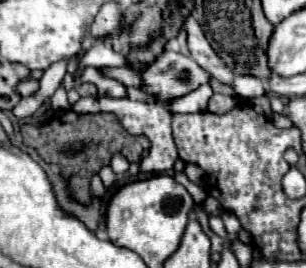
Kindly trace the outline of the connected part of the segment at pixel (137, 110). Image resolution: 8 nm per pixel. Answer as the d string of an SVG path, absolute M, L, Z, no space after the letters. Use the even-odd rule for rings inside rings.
M85 97L79 99L73 105L75 113L97 113L97 111L111 111L117 113L119 121L123 123L125 131L131 135L145 135L151 141L151 147L155 149L155 157L147 157L141 161L139 171L141 173L169 173L173 169L173 163L177 159L177 147L171 135L171 113L161 103L143 103L143 101L131 101L131 99L109 99L109 97Z

